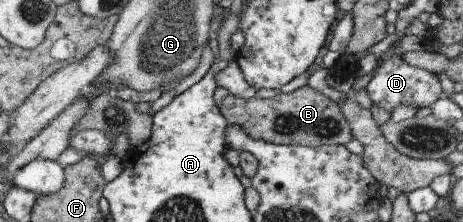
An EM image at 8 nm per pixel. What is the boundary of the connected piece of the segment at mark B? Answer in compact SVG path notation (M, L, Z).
M309 85L298 88L294 92L281 93L265 99L257 96L245 99L230 93L223 99L220 106L230 125L243 125L243 129L251 137L277 145L321 147L326 143L346 145L355 139L338 104Z

